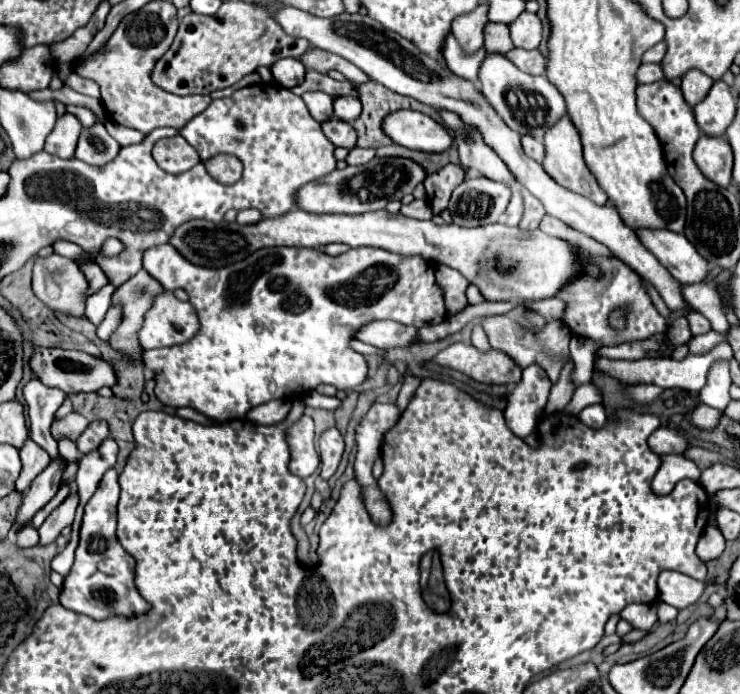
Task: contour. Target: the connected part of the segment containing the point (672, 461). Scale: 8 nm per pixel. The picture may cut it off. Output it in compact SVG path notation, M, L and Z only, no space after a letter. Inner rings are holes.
M680 454L662 456L662 466L656 472L656 476L652 478L652 492L658 496L670 494L672 488L676 486L676 482L680 482L684 478L698 482L700 468L692 460L688 460L686 456L680 456Z

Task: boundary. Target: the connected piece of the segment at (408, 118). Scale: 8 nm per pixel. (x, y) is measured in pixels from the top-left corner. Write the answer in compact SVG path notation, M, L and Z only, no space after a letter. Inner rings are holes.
M398 110L384 118L384 132L400 146L422 152L444 152L452 148L450 132L434 118L414 112Z

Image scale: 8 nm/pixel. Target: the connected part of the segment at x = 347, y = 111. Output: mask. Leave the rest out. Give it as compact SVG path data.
M352 96L333 99L334 117L342 122L354 122L360 116L360 100Z

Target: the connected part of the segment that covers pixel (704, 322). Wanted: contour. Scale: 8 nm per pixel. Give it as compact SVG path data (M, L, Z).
M690 312L690 314L686 314L686 318L690 320L692 336L698 336L698 334L704 334L704 332L710 330L710 322L708 322L708 318L704 318L702 314L698 314L698 312Z

